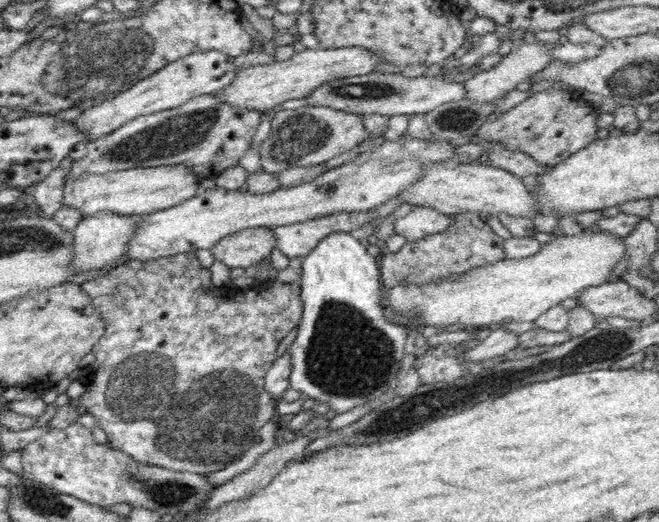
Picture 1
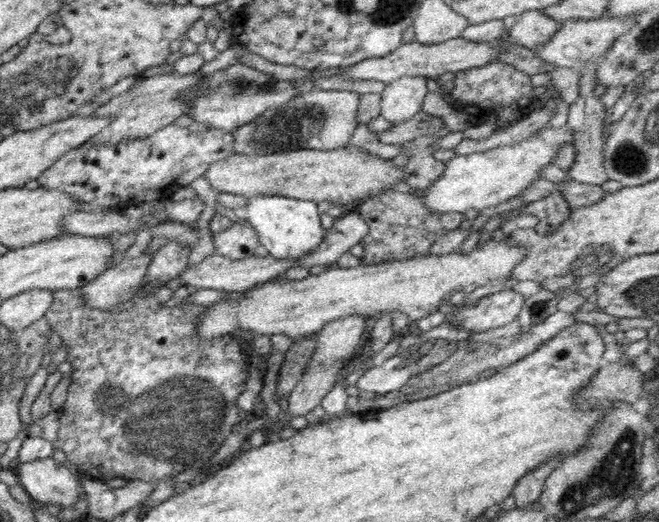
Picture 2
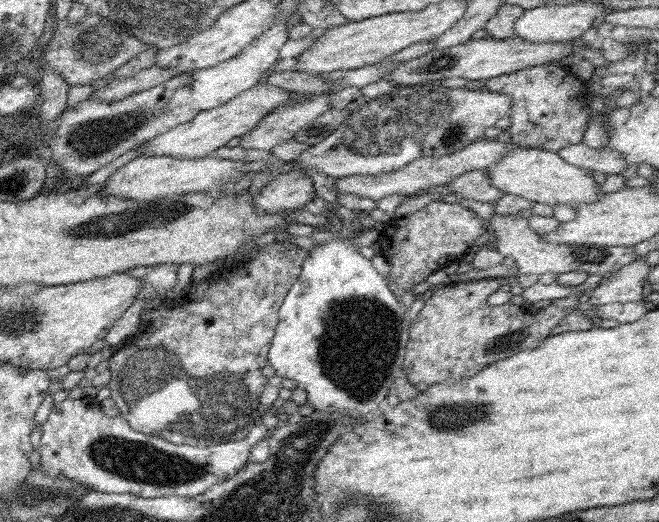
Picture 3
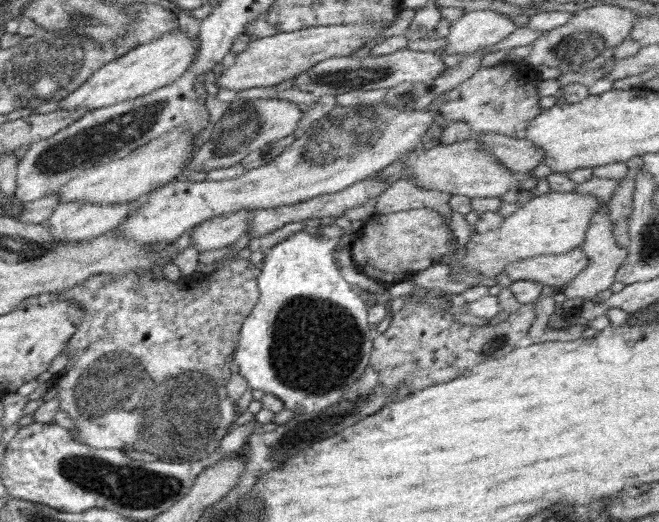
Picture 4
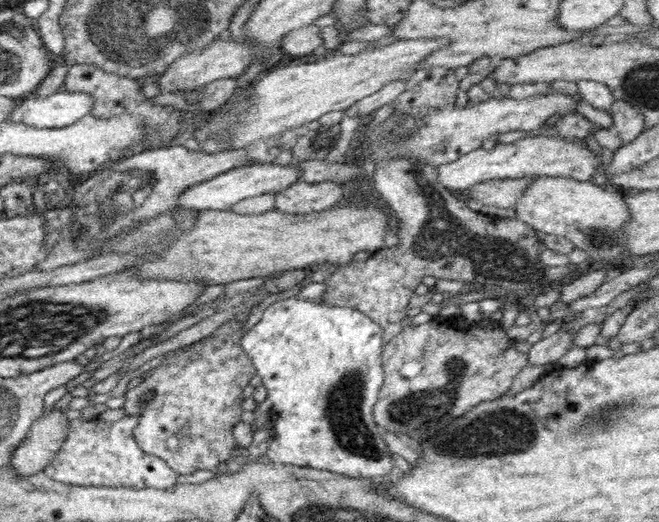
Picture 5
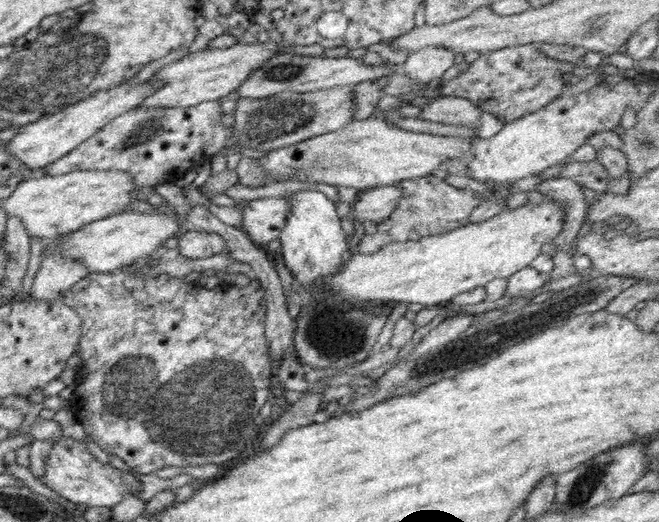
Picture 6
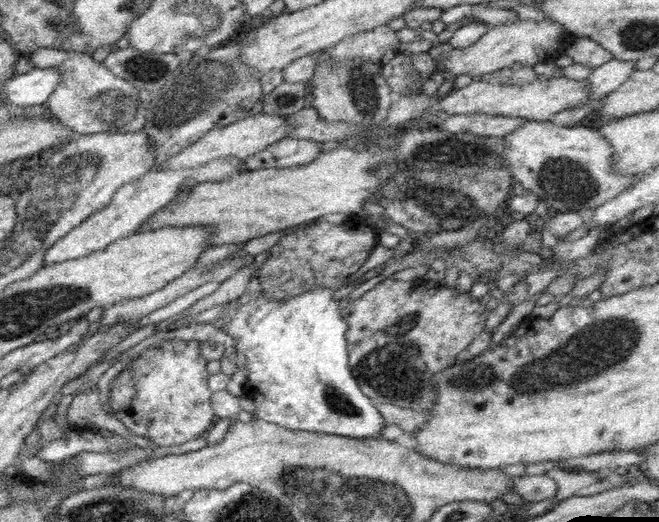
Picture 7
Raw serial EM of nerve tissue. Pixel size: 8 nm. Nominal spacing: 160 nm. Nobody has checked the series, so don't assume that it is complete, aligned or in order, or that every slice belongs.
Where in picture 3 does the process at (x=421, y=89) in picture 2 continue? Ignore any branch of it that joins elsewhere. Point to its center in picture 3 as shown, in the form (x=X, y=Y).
(x=550, y=23)

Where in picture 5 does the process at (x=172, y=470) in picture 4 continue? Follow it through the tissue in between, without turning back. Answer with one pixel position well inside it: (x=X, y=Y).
(x=103, y=453)

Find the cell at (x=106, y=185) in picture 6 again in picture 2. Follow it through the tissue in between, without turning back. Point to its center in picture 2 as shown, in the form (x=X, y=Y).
(x=21, y=218)

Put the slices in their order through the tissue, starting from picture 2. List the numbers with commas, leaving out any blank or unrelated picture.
2, 6, 1, 4, 3, 5, 7

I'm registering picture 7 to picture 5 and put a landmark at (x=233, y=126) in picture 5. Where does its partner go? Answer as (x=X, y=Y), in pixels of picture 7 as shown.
(x=188, y=95)

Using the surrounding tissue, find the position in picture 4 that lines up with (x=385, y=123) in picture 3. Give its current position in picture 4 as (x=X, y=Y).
(x=340, y=132)

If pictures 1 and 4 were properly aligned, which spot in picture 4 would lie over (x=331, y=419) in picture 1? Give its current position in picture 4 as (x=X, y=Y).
(x=299, y=406)

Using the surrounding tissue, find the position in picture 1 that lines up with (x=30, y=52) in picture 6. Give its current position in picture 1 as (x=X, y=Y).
(x=78, y=42)

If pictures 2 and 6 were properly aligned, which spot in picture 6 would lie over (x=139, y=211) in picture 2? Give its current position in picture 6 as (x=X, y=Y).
(x=157, y=198)

